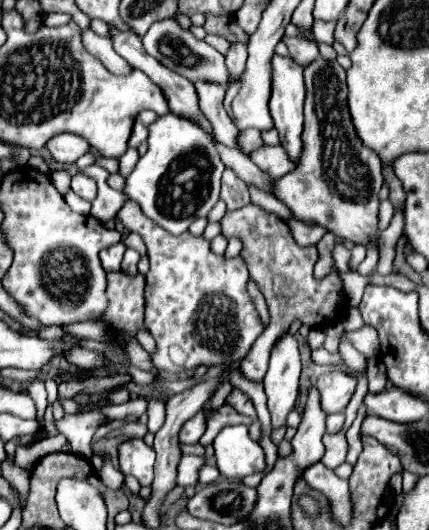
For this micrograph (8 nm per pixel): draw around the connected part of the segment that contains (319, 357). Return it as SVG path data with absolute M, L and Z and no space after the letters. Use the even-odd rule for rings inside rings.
M324 349L312 351L312 361L314 361L314 363L320 363L320 365L340 365L340 363L342 363L340 355L330 355L330 353L324 351Z

